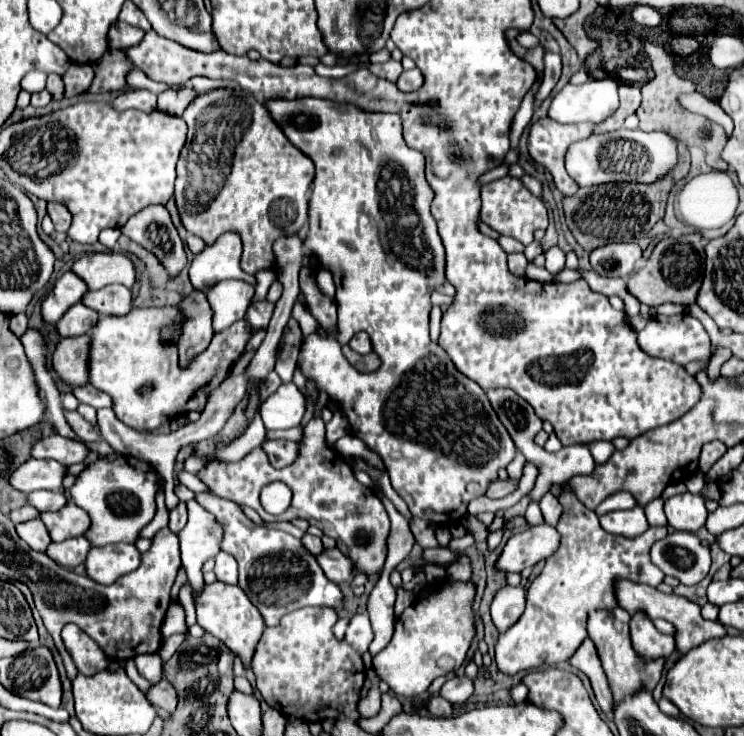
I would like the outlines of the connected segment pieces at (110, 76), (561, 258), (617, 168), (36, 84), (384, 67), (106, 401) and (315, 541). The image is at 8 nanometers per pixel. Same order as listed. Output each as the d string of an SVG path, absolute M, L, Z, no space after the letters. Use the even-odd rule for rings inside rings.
M108 50L96 64L92 64L96 78L92 80L88 92L102 94L112 90L122 90L126 86L126 76L134 70L134 64L128 60L124 50Z
M554 246L554 248L550 248L546 252L546 270L552 276L556 276L558 272L562 272L564 270L564 264L566 264L566 254L558 246Z
M620 128L608 134L592 134L588 140L580 140L568 148L566 170L580 186L598 186L608 182L636 182L654 184L672 172L678 164L678 142L668 132L644 132ZM596 140L604 140L604 146L596 150Z
M28 72L22 80L22 88L28 90L28 92L40 92L46 88L46 74L42 72Z
M388 60L384 64L370 64L370 70L376 74L376 76L382 76L386 80L392 80L396 82L398 76L402 74L402 64L396 62L396 60Z
M92 384L78 386L78 388L74 388L72 392L74 392L74 396L76 396L80 402L90 404L90 406L94 406L96 410L98 410L98 408L112 408L112 406L114 406L114 400L112 400L106 392L94 388Z
M308 532L300 538L300 542L302 542L302 546L304 546L310 554L314 554L314 556L316 556L316 554L320 554L320 552L322 552L322 548L324 548L324 546L322 546L322 540L320 540L318 536L308 534Z

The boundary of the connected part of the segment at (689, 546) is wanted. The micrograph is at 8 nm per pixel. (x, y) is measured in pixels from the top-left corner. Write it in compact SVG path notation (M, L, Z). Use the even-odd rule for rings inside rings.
M672 532L650 548L652 564L664 574L678 578L686 586L694 586L710 572L710 548L702 546L692 532Z

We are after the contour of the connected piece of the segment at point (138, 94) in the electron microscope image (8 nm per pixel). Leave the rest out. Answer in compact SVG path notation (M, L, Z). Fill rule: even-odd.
M130 90L126 94L120 94L114 104L116 110L128 110L128 108L138 108L142 112L152 112L156 110L156 96L150 90Z

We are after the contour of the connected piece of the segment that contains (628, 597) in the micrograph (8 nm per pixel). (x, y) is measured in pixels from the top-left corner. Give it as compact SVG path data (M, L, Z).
M620 578L616 580L614 584L614 592L616 592L616 600L618 600L618 606L622 606L630 616L634 616L636 612L646 612L652 620L654 618L664 618L668 622L672 622L676 626L676 646L680 652L688 652L690 648L696 648L698 644L704 644L706 640L712 640L712 638L722 638L726 634L726 628L720 624L720 622L710 622L700 616L700 606L696 602L690 602L688 598L684 596L676 596L676 594L664 594L648 584L636 584L632 580L626 580L626 578Z

